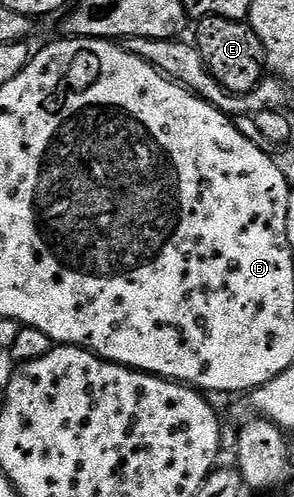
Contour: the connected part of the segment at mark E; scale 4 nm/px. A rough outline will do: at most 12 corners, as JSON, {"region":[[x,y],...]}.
{"region":[[247,21],[195,23],[205,68],[231,94],[265,77],[262,40]]}

